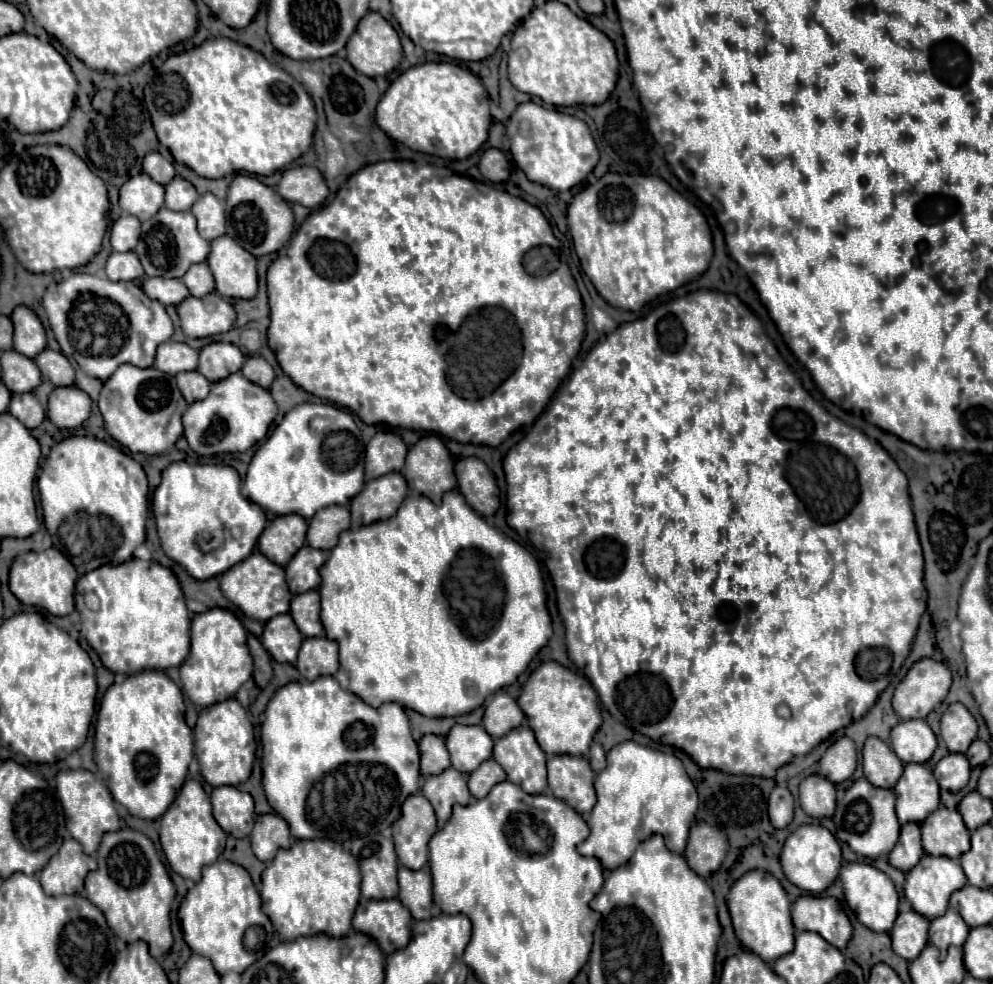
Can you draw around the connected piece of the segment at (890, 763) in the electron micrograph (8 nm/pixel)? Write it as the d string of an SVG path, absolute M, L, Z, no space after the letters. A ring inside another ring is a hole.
M868 737L862 749L862 763L864 763L864 775L872 785L892 789L902 773L902 761L896 757L896 753L890 749L888 743L876 737Z

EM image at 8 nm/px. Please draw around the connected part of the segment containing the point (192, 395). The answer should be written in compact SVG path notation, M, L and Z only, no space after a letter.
M198 371L178 373L176 375L176 383L178 383L178 389L182 391L186 403L204 399L208 395L208 391L210 391L210 381Z

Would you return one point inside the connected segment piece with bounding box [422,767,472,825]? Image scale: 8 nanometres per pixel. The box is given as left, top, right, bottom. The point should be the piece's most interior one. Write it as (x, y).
(444, 790)

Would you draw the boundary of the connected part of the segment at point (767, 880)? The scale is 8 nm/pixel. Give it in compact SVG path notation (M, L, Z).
M762 869L744 873L744 877L740 877L732 885L726 903L732 917L734 933L748 951L756 953L764 961L774 961L792 951L794 925L790 919L790 901L784 887L772 873Z

